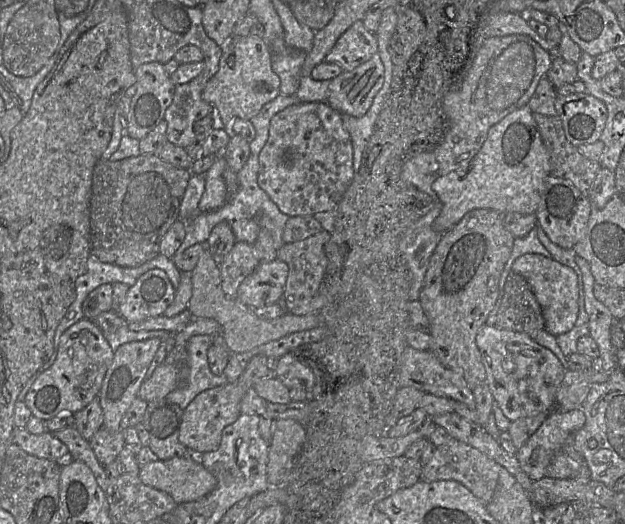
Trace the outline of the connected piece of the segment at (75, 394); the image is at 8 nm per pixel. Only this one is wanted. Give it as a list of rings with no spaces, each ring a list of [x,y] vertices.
[[[81,319],[62,334],[55,362],[35,380],[24,403],[41,420],[75,414],[98,397],[114,352],[94,321]]]

